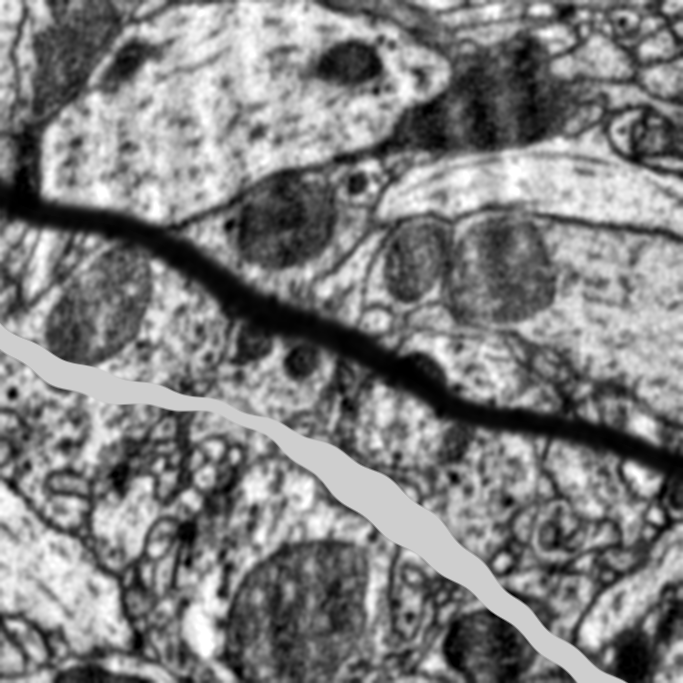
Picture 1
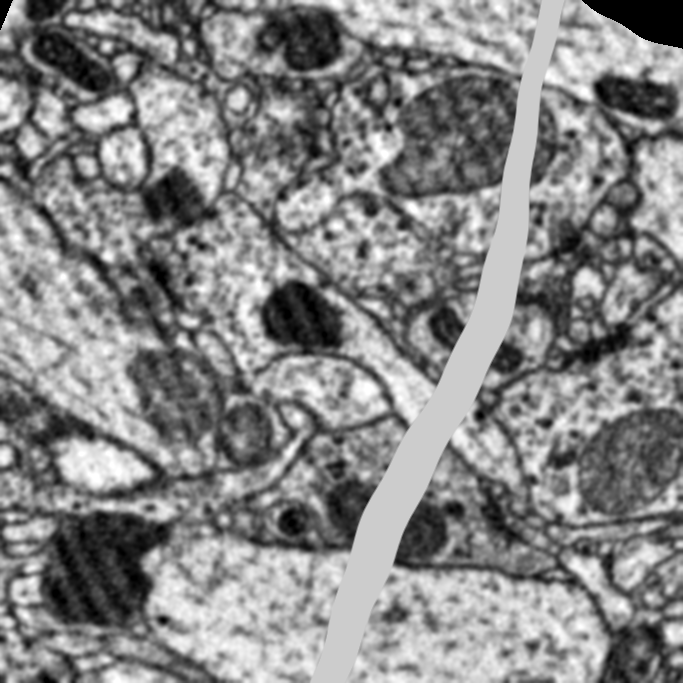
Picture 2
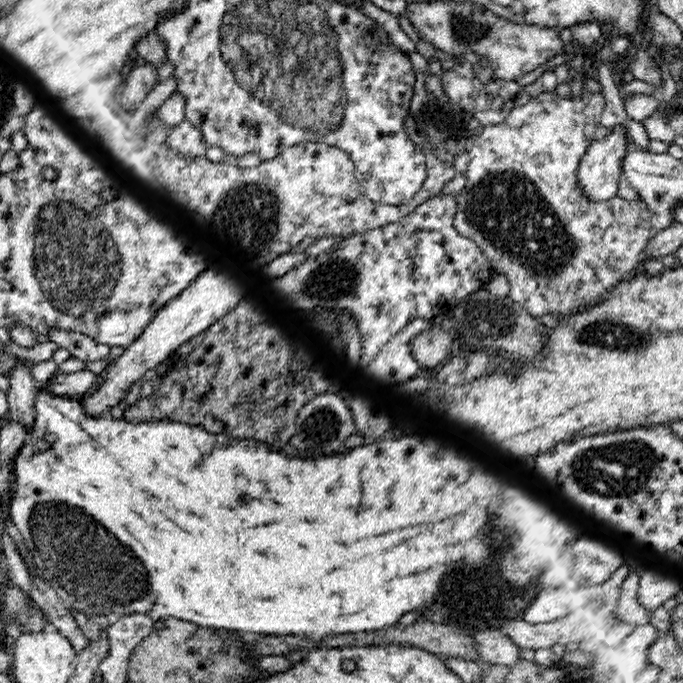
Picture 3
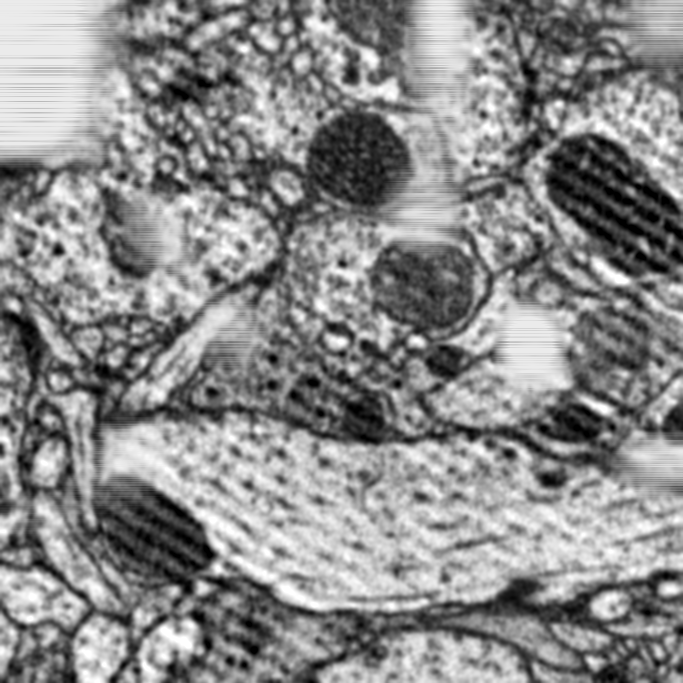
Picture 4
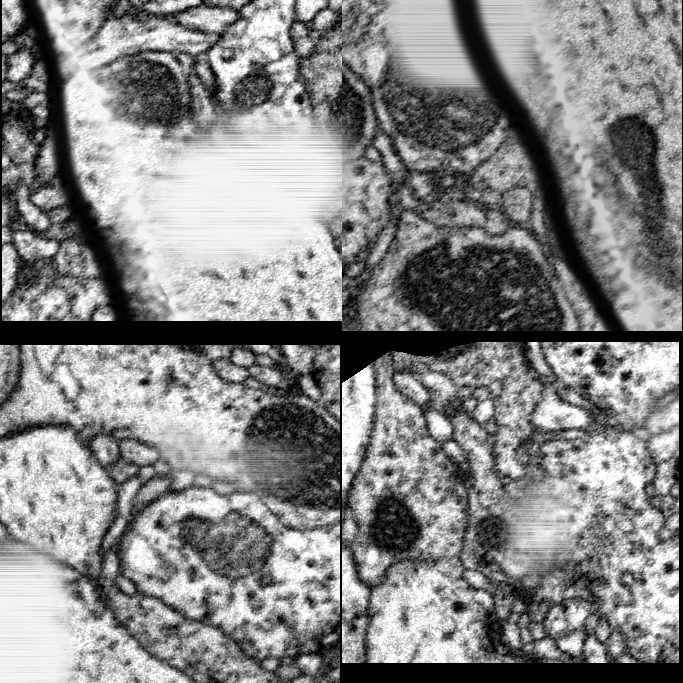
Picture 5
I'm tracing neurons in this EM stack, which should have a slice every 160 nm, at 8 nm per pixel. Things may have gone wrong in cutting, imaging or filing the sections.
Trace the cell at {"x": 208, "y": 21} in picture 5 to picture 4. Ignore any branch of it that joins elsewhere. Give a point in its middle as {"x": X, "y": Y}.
{"x": 68, "y": 558}

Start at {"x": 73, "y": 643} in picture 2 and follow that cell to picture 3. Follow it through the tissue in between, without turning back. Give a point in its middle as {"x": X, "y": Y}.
{"x": 494, "y": 648}

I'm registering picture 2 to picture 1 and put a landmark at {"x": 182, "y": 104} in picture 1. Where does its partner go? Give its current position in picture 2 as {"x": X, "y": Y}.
{"x": 487, "y": 662}

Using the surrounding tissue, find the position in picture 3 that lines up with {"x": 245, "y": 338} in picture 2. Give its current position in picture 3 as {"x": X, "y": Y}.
{"x": 371, "y": 323}

